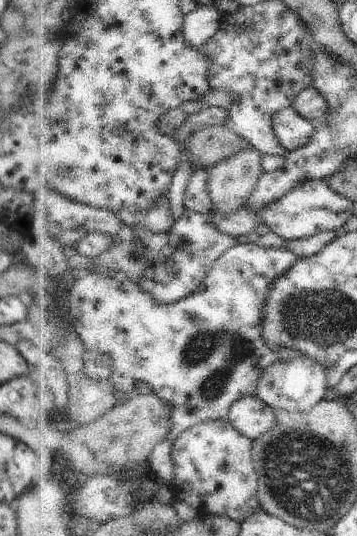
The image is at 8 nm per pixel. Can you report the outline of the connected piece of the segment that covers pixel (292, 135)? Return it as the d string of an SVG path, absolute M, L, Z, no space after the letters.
M295 107L282 110L275 116L275 130L289 152L304 149L315 137L317 123L307 120Z

